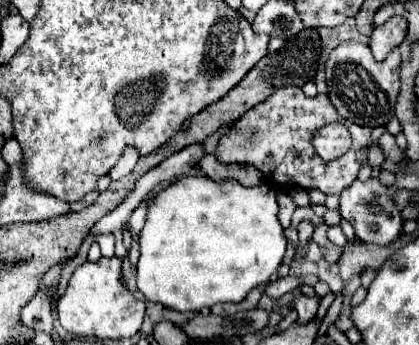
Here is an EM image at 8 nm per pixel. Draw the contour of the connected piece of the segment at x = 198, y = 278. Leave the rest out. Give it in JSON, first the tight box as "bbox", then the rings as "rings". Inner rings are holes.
{"bbox":[138,177,286,311],"rings":[[[180,177],[150,205],[146,225],[140,233],[138,289],[148,301],[162,303],[174,311],[210,309],[216,303],[240,303],[252,289],[268,283],[286,253],[284,227],[278,221],[276,193],[268,185],[242,187],[236,179],[212,181],[210,177]]]}

